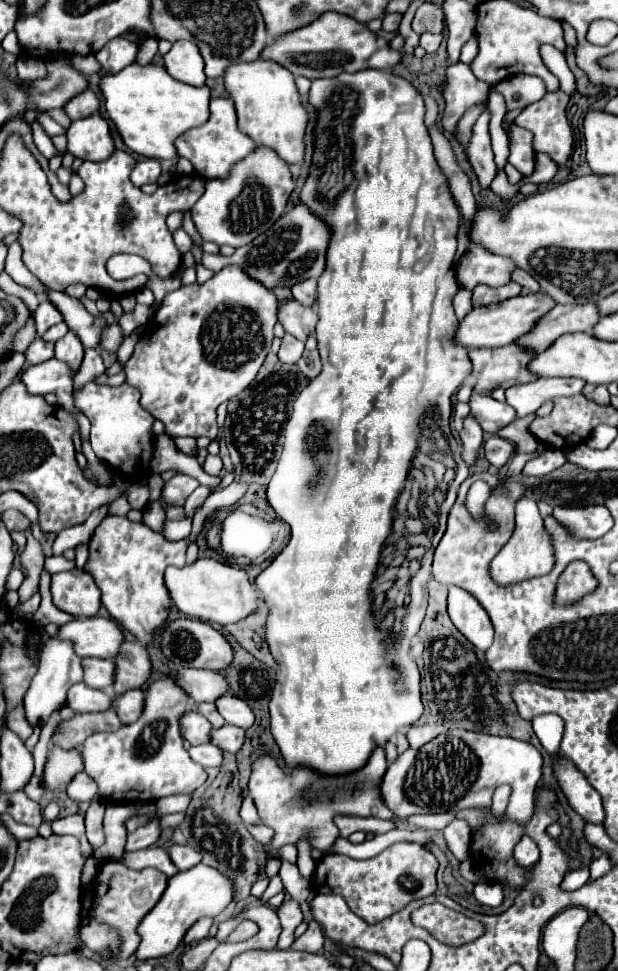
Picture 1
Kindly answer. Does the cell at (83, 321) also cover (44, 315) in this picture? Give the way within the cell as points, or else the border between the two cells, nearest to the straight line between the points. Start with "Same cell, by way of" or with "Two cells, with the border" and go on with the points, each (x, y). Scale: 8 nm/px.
Two cells, with the border (46, 298), (48, 298), (63, 313), (64, 321)

